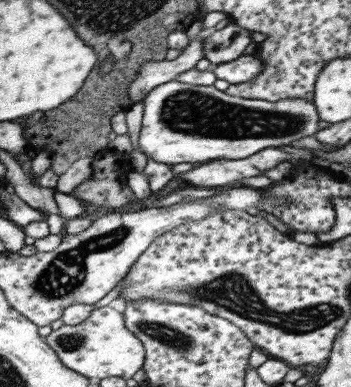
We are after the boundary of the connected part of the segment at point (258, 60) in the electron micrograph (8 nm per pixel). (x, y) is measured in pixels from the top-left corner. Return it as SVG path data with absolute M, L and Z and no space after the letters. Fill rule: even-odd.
M253 52L238 56L230 62L211 66L211 69L218 80L224 80L229 85L242 85L256 78L262 72L262 66L264 66L264 59Z

